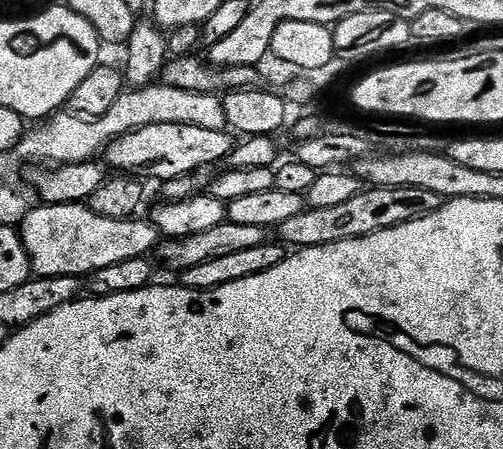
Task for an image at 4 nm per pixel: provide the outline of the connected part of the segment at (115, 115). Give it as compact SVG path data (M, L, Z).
M151 84L130 88L112 104L109 112L99 118L78 118L69 112L59 112L43 121L39 130L23 133L16 151L26 162L34 164L61 164L88 162L97 159L104 147L121 134L144 128L148 124L196 124L196 128L227 129L224 104L217 93L184 92L180 88Z

